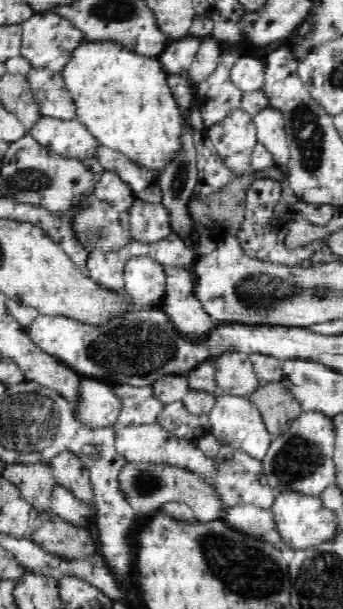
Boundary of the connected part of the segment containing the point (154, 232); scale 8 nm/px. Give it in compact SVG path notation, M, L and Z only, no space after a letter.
M136 198L129 201L128 218L133 241L154 244L171 235L168 214L160 203Z

